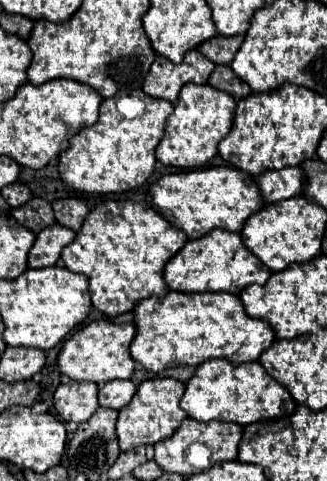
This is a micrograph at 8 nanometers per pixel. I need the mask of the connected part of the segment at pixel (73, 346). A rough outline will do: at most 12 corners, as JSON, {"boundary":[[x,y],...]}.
{"boundary":[[93,321],[59,353],[75,381],[129,379],[133,323]]}

